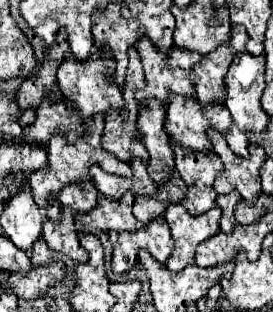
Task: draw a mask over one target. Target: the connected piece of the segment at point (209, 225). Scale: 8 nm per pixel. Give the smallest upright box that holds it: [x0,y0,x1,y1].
[165,203,219,273]

